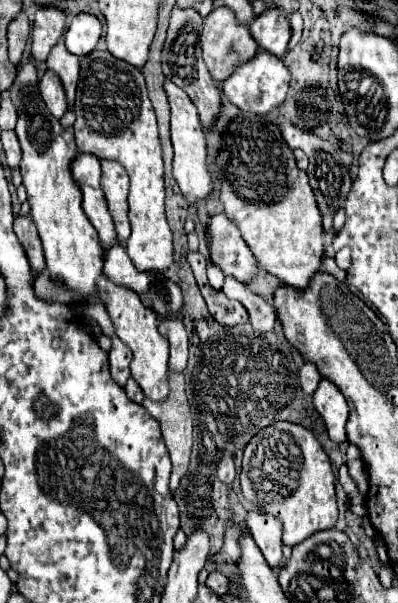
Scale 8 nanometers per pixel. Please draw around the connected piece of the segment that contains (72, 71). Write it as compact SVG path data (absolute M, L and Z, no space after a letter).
M61 38L57 42L57 46L51 50L51 54L49 54L45 64L47 64L47 70L53 70L61 78L61 84L63 84L63 88L67 92L69 110L73 110L75 88L77 88L77 80L79 80L79 58L67 52L65 42Z

